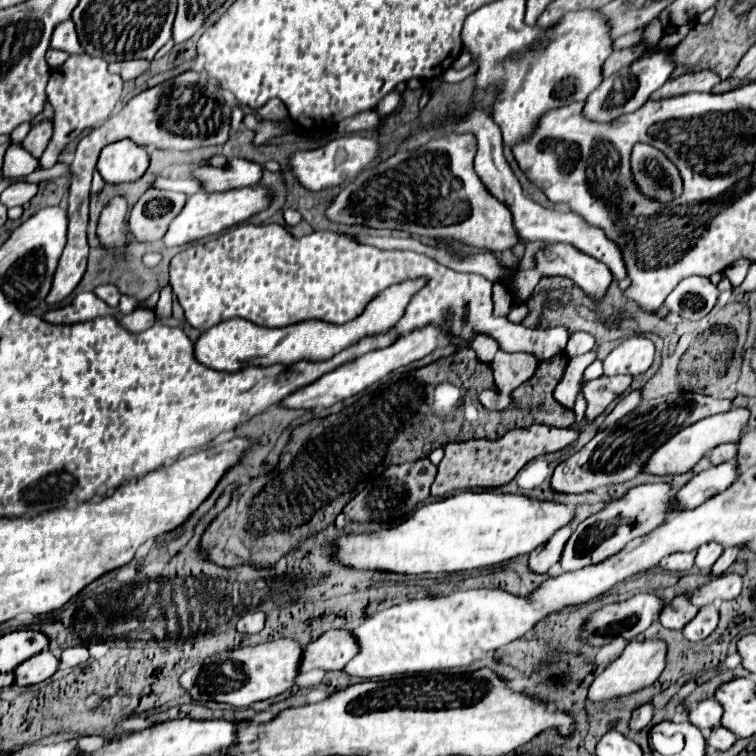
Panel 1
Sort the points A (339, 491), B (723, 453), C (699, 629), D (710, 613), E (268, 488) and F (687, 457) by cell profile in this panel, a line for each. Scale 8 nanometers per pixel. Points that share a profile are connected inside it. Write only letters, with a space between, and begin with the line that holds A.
A E
B
C D
F

